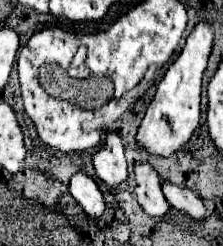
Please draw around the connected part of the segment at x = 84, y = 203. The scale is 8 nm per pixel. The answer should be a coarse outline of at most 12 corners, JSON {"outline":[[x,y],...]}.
{"outline":[[84,172],[72,176],[72,198],[90,218],[104,214],[104,198]]}

